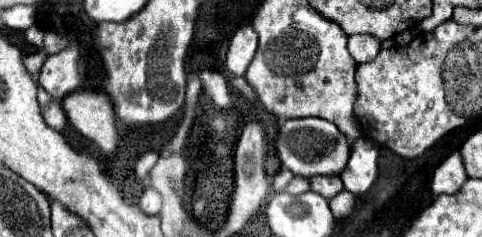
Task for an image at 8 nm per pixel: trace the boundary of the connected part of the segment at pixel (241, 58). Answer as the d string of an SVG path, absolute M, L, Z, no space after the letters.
M244 25L238 29L230 41L228 53L226 53L226 69L234 77L242 77L246 67L250 65L254 53L258 47L258 35L250 25Z

